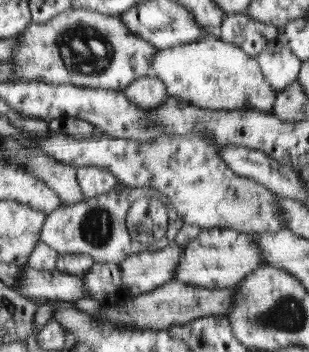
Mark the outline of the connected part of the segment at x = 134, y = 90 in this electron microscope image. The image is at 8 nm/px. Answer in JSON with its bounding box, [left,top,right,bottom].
[123,75,168,110]

